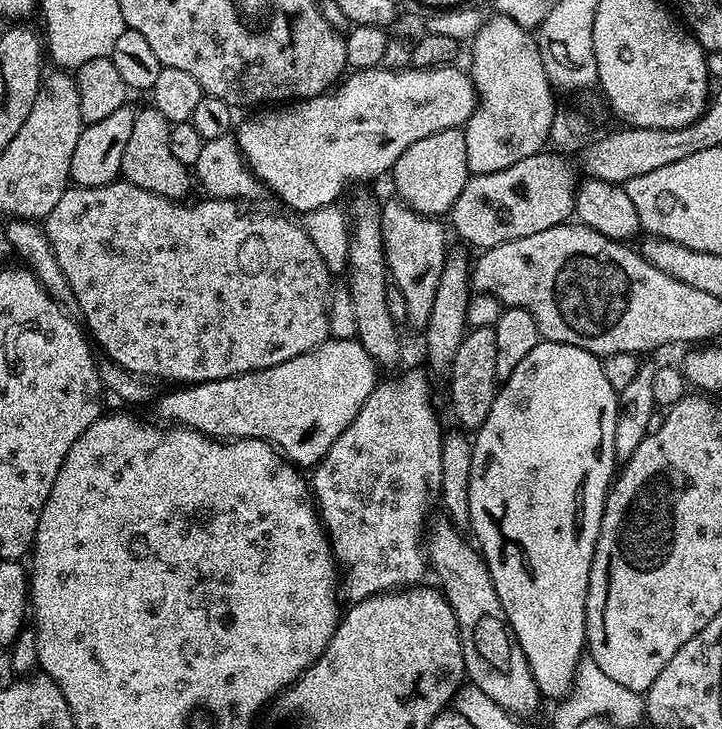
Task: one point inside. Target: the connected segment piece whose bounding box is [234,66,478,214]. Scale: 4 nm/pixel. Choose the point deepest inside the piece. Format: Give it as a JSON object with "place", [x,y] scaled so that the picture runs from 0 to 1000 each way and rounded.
{"place":[424,214]}

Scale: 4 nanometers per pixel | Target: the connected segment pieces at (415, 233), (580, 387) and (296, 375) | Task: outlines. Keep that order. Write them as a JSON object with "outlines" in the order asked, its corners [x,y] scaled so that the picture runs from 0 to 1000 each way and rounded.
{"outlines":[[[[543,272],[537,281],[525,287],[532,358],[537,362],[542,388],[557,398],[562,412],[564,443],[586,451],[596,436],[602,403],[612,381],[615,361],[623,350],[615,331],[615,313],[608,300],[575,291],[553,272]]],[[[749,465],[748,472],[740,475],[740,480],[734,480],[734,486],[729,486],[729,491],[723,491],[723,497],[717,497],[717,502],[712,502],[712,513],[706,513],[706,519],[691,528],[687,545],[684,546],[684,557],[679,562],[679,568],[673,568],[673,579],[668,579],[668,584],[658,588],[657,602],[654,604],[654,627],[651,628],[651,730],[659,734],[659,741],[657,739],[658,750],[662,753],[665,761],[669,763],[672,776],[679,782],[681,802],[690,815],[690,826],[695,826],[698,849],[704,852],[704,860],[709,863],[709,871],[713,872],[717,886],[723,886],[723,897],[729,897],[729,908],[734,914],[734,925],[740,925],[740,936],[745,941],[749,956],[753,957],[759,957],[759,955],[780,957],[788,952],[798,916],[802,914],[812,894],[812,885],[809,882],[809,871],[812,870],[812,809],[817,798],[817,776],[823,771],[823,754],[828,743],[828,733],[831,731],[837,690],[842,682],[842,671],[848,668],[850,649],[856,642],[853,619],[850,617],[850,579],[853,578],[855,547],[855,538],[848,534],[845,524],[839,524],[839,513],[837,512],[832,490],[817,486],[801,475],[789,475],[778,469],[762,469],[760,466]]],[[[447,466],[439,477],[424,486],[413,486],[385,502],[320,516],[312,521],[288,521],[284,527],[263,527],[245,531],[245,538],[233,538],[222,550],[217,547],[216,565],[223,578],[269,587],[273,593],[296,598],[301,604],[370,604],[395,631],[411,638],[436,639],[463,612],[468,595],[490,579],[501,551],[512,546],[524,525],[524,501],[497,466]]]]}

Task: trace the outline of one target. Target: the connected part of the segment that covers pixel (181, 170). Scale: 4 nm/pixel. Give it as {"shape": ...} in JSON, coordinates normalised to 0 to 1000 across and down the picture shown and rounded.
{"shape":[[[209,145],[197,147],[186,162],[186,178],[180,182],[180,195],[175,195],[175,211],[169,211],[166,241],[176,251],[197,255],[197,261],[208,261],[220,269],[237,274],[253,276],[260,263],[262,232],[247,217],[241,217],[235,206],[235,178],[238,171],[219,151]]]}

